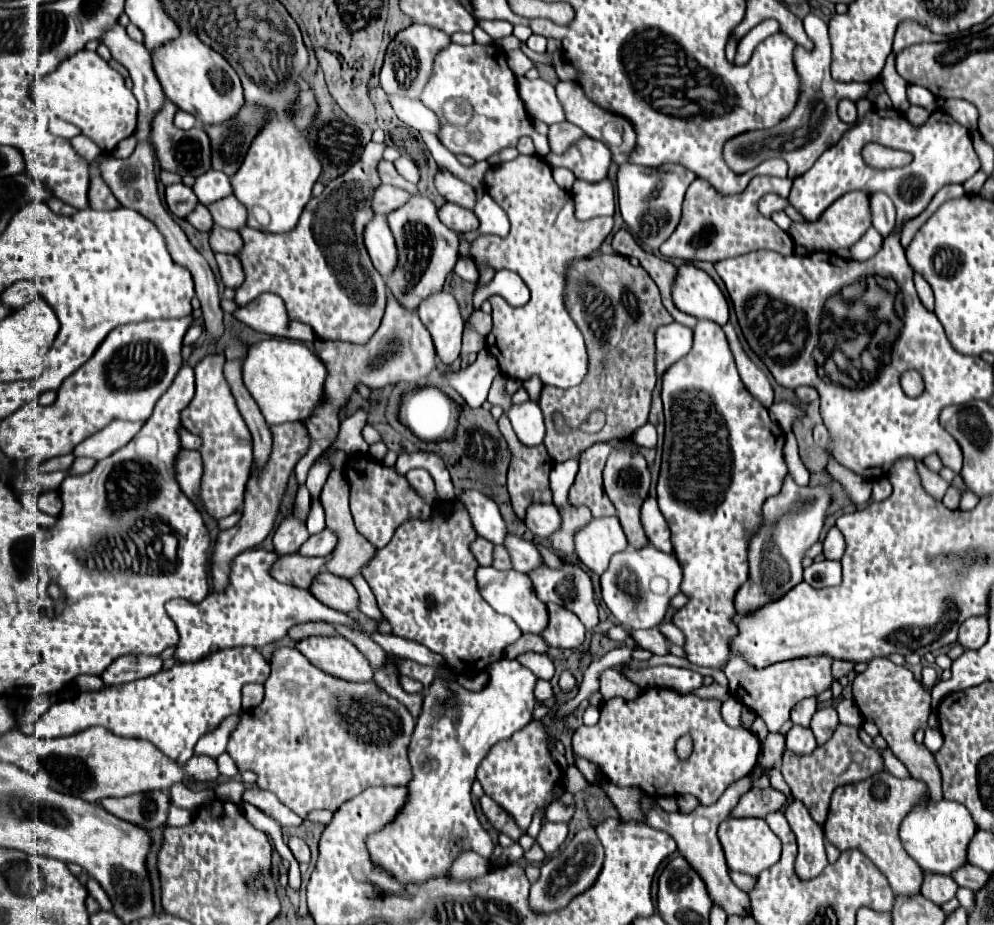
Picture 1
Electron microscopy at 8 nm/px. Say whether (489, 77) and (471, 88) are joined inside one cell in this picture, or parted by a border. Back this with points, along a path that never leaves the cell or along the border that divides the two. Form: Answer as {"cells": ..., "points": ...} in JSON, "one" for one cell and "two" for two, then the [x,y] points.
{"cells":"one","points":[[483,64],[477,73],[474,81],[466,86]]}

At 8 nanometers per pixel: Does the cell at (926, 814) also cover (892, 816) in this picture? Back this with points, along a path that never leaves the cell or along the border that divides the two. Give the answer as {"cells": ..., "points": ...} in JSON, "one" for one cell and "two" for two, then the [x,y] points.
{"cells":"two","points":[[923,871],[920,865],[902,847],[898,829],[904,817],[919,802],[926,801],[927,799]]}

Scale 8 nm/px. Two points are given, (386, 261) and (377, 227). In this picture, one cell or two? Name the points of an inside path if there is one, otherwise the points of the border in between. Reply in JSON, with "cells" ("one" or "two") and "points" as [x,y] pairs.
{"cells":"one","points":[[377,244]]}

